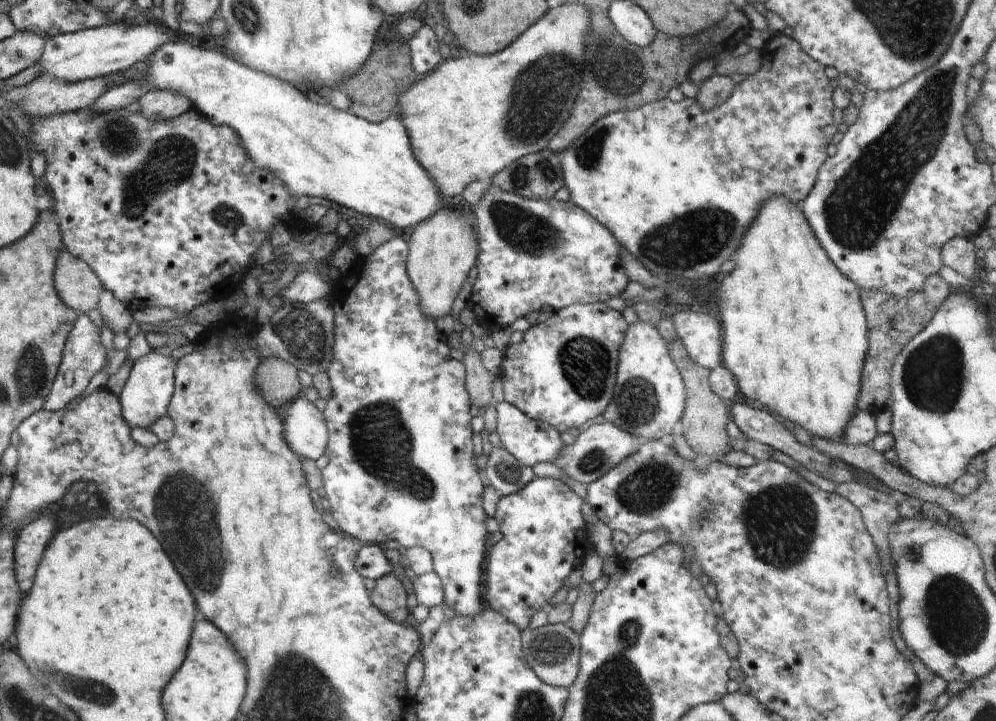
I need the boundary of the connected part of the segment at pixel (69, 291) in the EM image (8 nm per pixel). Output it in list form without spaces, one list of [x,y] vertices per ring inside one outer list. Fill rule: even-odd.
[[[66,247],[59,252],[54,279],[55,289],[68,308],[85,315],[97,310],[105,287],[91,265]]]

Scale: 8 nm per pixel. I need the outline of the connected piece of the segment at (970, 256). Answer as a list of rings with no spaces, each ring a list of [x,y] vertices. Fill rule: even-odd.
[[[954,237],[942,247],[942,262],[956,270],[958,274],[972,279],[974,271],[980,265],[980,258],[976,256],[975,247],[970,238]]]

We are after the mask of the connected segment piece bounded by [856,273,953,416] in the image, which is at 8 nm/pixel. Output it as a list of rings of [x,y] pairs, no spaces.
[[[938,273],[929,276],[923,287],[907,297],[893,297],[879,290],[860,290],[861,303],[865,312],[868,327],[867,357],[862,369],[859,395],[856,399],[858,411],[866,411],[877,416],[878,412],[886,406],[891,397],[891,370],[896,356],[902,347],[912,340],[936,314],[940,305],[953,291]]]

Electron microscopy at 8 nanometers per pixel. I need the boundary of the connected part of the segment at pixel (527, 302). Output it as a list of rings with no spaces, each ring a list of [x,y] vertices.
[[[490,182],[490,187],[478,204],[472,207],[472,212],[476,214],[475,234],[479,244],[476,270],[478,274],[473,284],[473,289],[469,298],[469,304],[475,314],[476,321],[486,330],[491,332],[500,330],[505,326],[510,326],[518,318],[524,318],[528,312],[539,312],[544,306],[550,306],[554,311],[566,308],[574,303],[605,303],[610,298],[623,297],[626,285],[631,280],[624,270],[621,256],[624,252],[623,246],[618,239],[606,228],[603,227],[593,216],[590,216],[583,208],[576,206],[570,201],[561,203],[552,197],[548,200],[525,199],[524,197],[503,191],[499,186]]]

